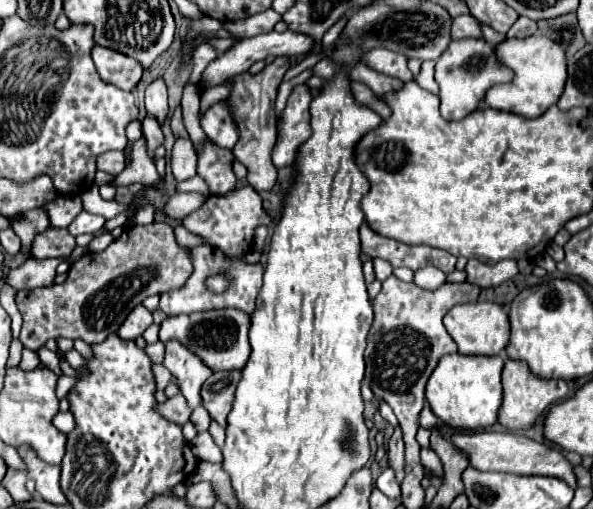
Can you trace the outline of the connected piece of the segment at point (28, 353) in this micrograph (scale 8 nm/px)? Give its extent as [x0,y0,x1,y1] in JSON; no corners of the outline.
[19,349,39,369]

